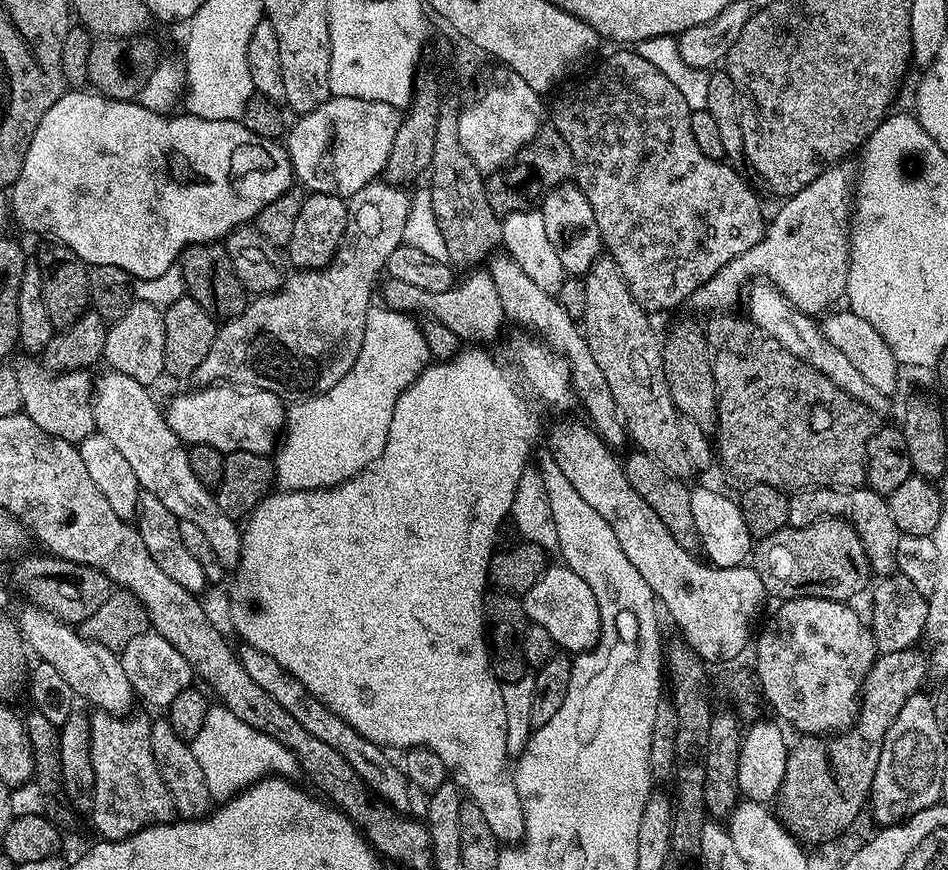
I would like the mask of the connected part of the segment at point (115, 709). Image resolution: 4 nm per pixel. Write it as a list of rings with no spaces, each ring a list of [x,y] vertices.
[[[35,606],[27,607],[21,610],[20,616],[18,615],[18,627],[25,645],[31,651],[33,648],[43,663],[54,666],[54,670],[58,670],[58,674],[66,678],[73,697],[80,699],[81,696],[86,703],[93,704],[93,709],[109,712],[111,716],[131,713],[134,693],[130,686],[130,678],[126,678],[126,670],[122,670],[119,655],[113,649],[88,639],[73,625],[56,619],[54,613]]]

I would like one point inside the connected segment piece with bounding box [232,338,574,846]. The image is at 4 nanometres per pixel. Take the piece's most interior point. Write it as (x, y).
(371, 593)

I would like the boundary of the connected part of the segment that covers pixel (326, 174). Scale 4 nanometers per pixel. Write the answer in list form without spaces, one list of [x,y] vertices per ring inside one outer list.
[[[332,96],[322,106],[303,113],[296,125],[286,132],[286,147],[292,163],[292,175],[309,193],[321,192],[331,196],[350,198],[362,190],[362,186],[371,184],[383,173],[386,162],[390,158],[390,150],[394,146],[394,134],[402,119],[401,109],[390,106],[386,102],[374,102],[362,98],[346,98]]]

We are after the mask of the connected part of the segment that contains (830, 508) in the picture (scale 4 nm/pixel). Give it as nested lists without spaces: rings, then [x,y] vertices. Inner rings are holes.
[[[867,486],[841,490],[838,488],[805,488],[796,490],[788,496],[788,527],[805,528],[815,520],[826,516],[834,516],[847,520],[854,526],[866,550],[866,558],[870,562],[873,573],[883,578],[897,571],[896,551],[898,538],[902,535],[894,526],[894,518],[890,518],[890,506],[887,499],[878,495]]]

